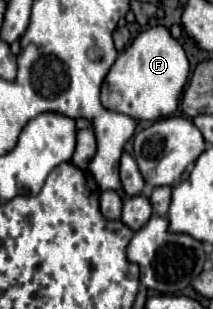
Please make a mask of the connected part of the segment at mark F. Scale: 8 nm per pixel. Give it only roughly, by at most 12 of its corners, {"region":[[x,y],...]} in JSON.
{"region":[[165,27],[115,59],[101,105],[135,121],[177,109],[189,61]]}

